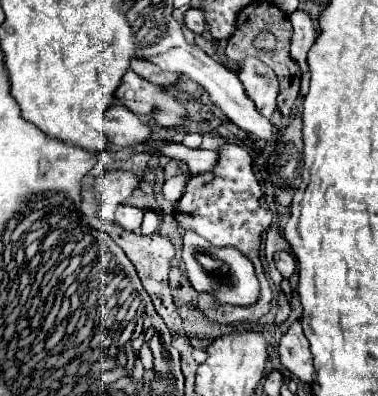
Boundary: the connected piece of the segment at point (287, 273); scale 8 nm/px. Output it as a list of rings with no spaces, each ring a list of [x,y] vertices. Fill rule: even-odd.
[[[283,250],[283,252],[275,252],[273,260],[275,260],[275,266],[281,272],[281,276],[285,280],[289,280],[293,276],[293,272],[295,272],[295,260],[293,260],[293,256]]]

